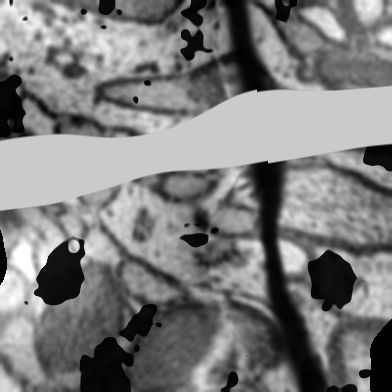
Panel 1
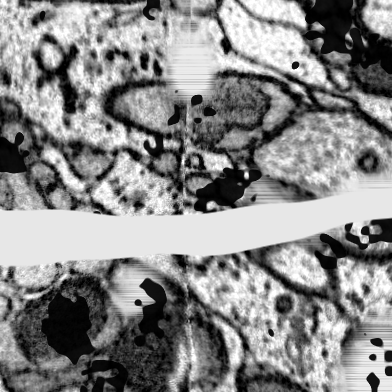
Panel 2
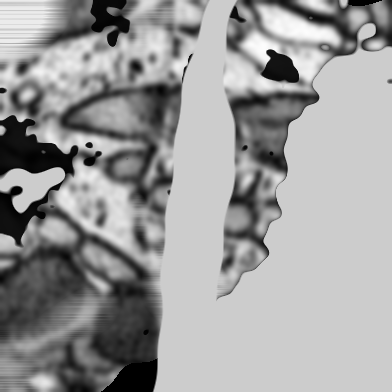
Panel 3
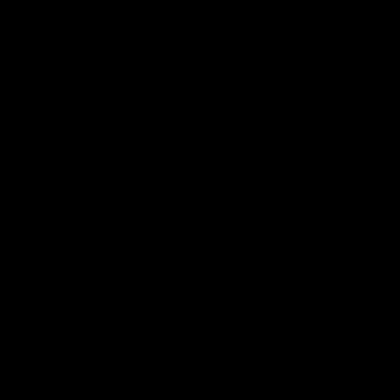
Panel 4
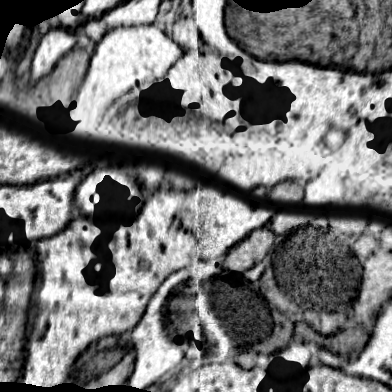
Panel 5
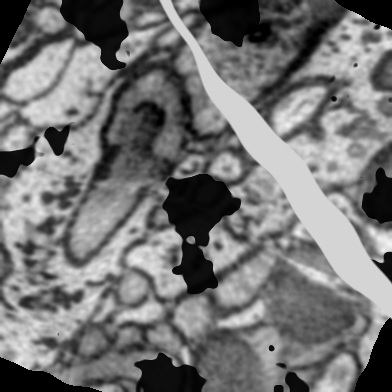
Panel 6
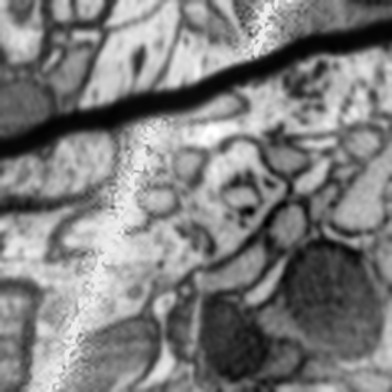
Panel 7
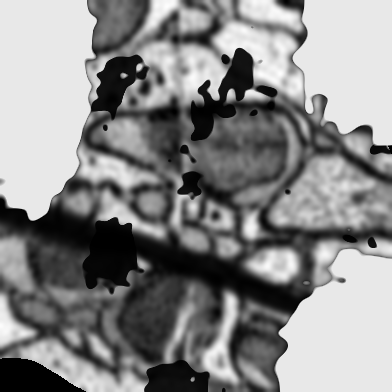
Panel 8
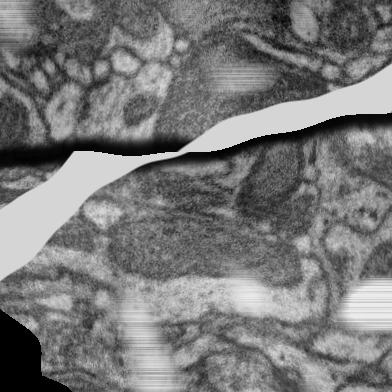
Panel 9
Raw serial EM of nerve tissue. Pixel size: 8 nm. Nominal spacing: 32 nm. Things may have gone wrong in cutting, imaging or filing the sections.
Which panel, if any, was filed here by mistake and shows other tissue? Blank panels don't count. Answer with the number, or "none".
9

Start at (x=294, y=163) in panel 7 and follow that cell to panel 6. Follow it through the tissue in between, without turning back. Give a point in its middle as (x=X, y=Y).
(x=132, y=288)

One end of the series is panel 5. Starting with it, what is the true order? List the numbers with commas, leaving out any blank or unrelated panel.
5, 1, 8, 3, 2, 6, 7

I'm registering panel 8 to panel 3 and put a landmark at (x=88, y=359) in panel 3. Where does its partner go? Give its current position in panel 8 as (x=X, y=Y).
(x=111, y=333)

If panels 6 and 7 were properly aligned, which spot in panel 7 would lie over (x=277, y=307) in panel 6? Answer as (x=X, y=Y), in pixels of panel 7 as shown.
(x=240, y=312)

